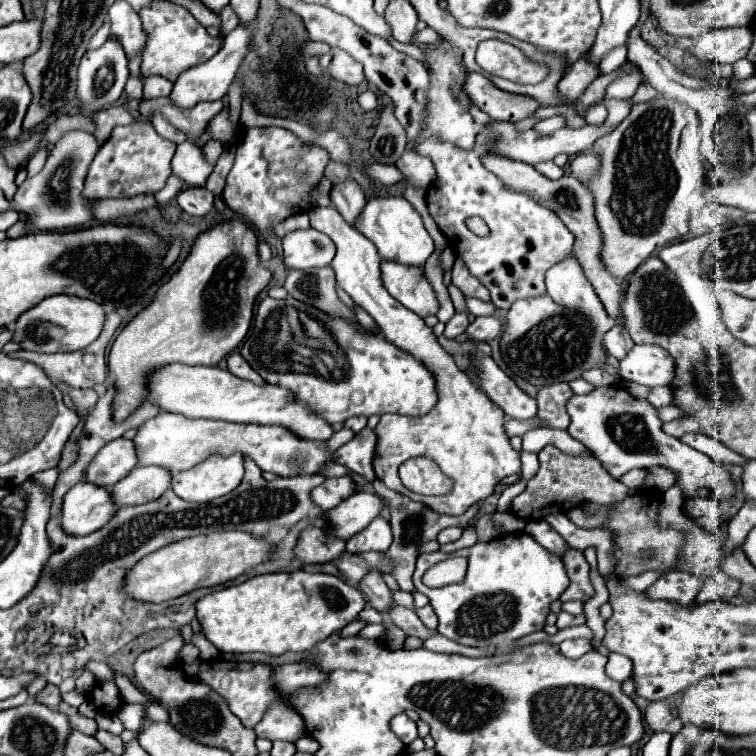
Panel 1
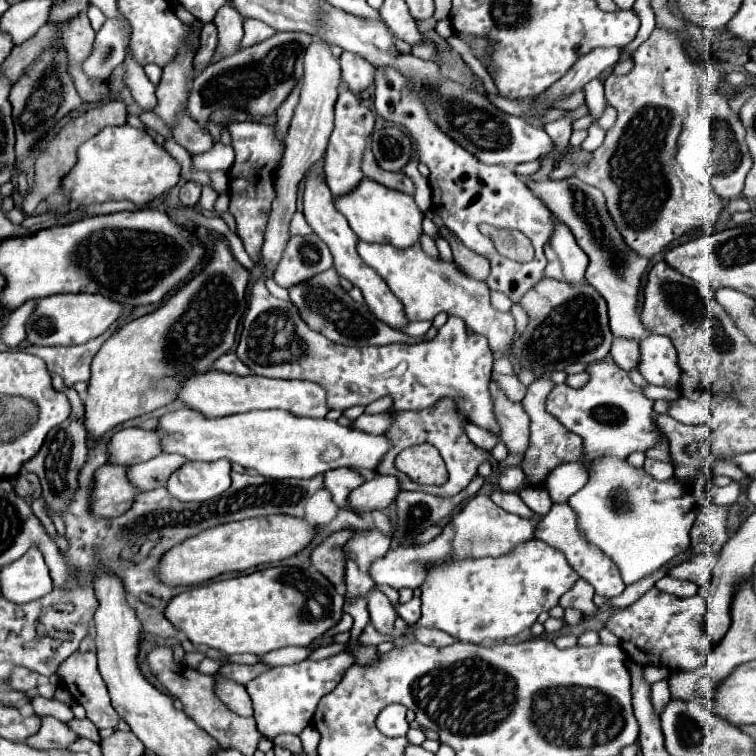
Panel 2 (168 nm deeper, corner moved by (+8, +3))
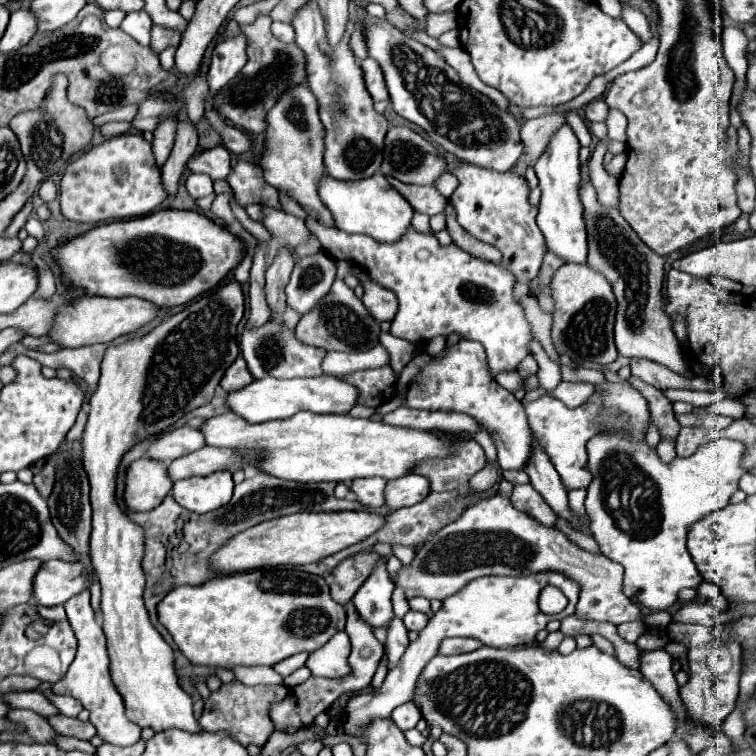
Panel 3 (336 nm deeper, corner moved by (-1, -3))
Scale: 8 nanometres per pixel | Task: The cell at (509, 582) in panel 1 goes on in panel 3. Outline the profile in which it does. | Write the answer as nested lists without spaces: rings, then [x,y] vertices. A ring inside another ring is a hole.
[[[542,571],[532,575],[520,575],[520,577],[506,577],[506,575],[488,575],[472,579],[466,587],[462,587],[458,593],[446,597],[442,601],[440,611],[434,613],[434,617],[428,621],[428,625],[418,633],[418,639],[412,641],[404,655],[400,657],[400,663],[390,667],[384,683],[372,693],[372,695],[356,695],[348,701],[346,715],[344,715],[344,731],[346,735],[354,735],[362,739],[362,727],[370,723],[372,719],[388,719],[390,713],[412,699],[414,685],[424,669],[424,663],[436,655],[436,649],[442,639],[446,637],[472,637],[482,641],[482,645],[488,647],[520,647],[530,645],[536,641],[536,633],[546,629],[548,621],[552,619],[564,619],[574,613],[576,603],[580,597],[580,583],[572,581],[572,577],[558,573],[558,571]],[[546,585],[558,587],[568,597],[568,607],[558,615],[546,615],[538,609],[538,597],[540,591]]]

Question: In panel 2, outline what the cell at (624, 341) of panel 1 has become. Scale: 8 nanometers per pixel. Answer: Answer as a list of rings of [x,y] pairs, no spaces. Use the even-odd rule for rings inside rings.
[[[613,339],[613,347],[611,347],[611,357],[613,361],[625,369],[625,371],[633,371],[639,365],[639,343],[629,341],[629,339]]]

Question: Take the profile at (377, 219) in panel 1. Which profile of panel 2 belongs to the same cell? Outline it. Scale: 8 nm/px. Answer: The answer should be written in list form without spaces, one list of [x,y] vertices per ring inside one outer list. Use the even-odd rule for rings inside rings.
[[[361,179],[361,183],[343,197],[333,197],[335,209],[345,215],[353,233],[369,243],[389,243],[399,249],[405,249],[419,241],[421,237],[421,219],[415,199],[411,195],[387,189],[385,185],[377,185],[371,179]]]

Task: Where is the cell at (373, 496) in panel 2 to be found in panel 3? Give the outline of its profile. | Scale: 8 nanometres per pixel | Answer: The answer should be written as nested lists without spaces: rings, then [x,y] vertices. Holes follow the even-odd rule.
[[[402,475],[402,479],[392,479],[386,483],[384,489],[384,503],[392,511],[416,505],[430,493],[430,483],[422,475]]]

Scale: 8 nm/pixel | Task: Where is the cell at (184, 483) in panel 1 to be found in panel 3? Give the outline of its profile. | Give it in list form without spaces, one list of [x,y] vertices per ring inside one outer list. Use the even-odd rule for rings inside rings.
[[[216,471],[206,477],[180,479],[172,487],[178,505],[194,513],[208,513],[232,499],[234,481],[230,471]]]

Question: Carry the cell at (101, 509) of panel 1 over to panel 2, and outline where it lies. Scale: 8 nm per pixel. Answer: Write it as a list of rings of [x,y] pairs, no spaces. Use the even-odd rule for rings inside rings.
[[[107,463],[95,473],[95,489],[91,493],[91,511],[97,517],[119,517],[131,509],[139,491],[127,477],[125,465]]]

